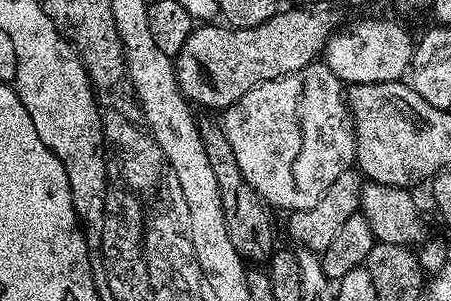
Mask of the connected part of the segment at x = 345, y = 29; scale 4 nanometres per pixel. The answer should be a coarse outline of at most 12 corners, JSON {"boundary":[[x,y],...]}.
{"boundary":[[389,19],[342,26],[323,61],[342,84],[395,83],[414,36]]}

